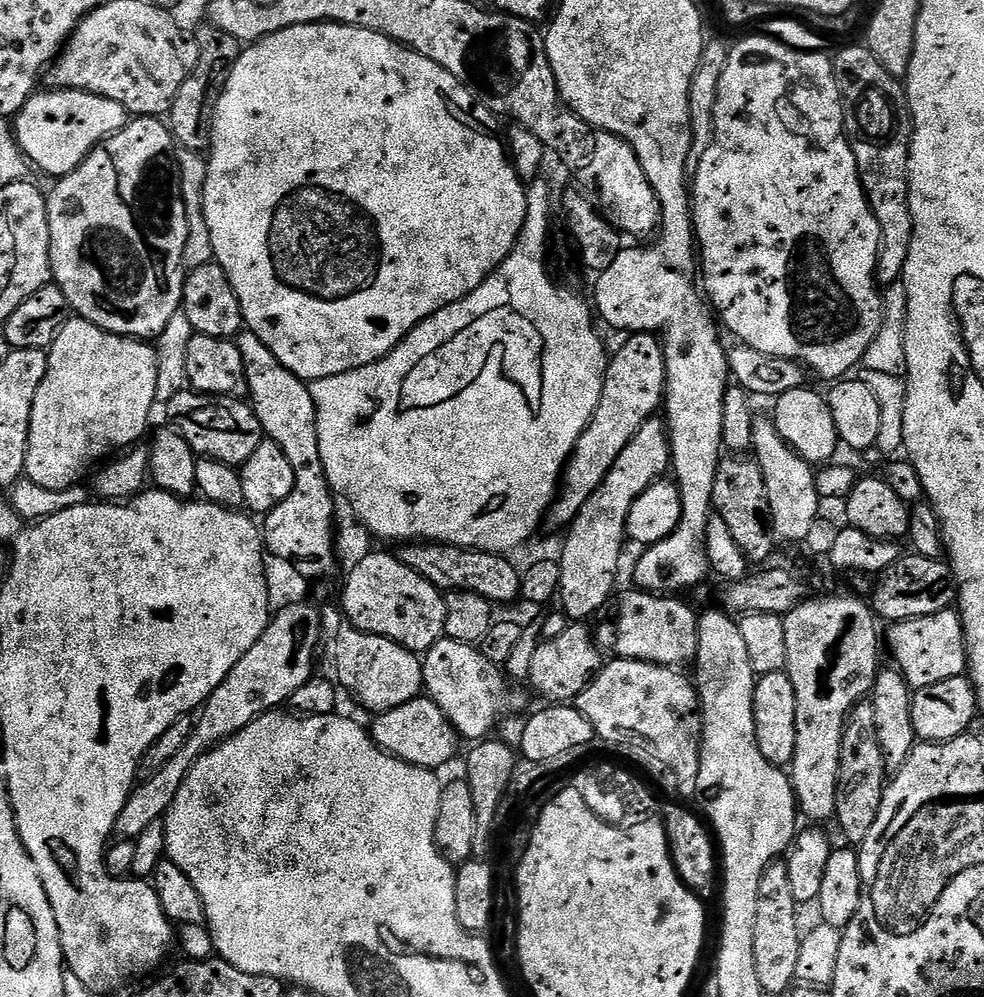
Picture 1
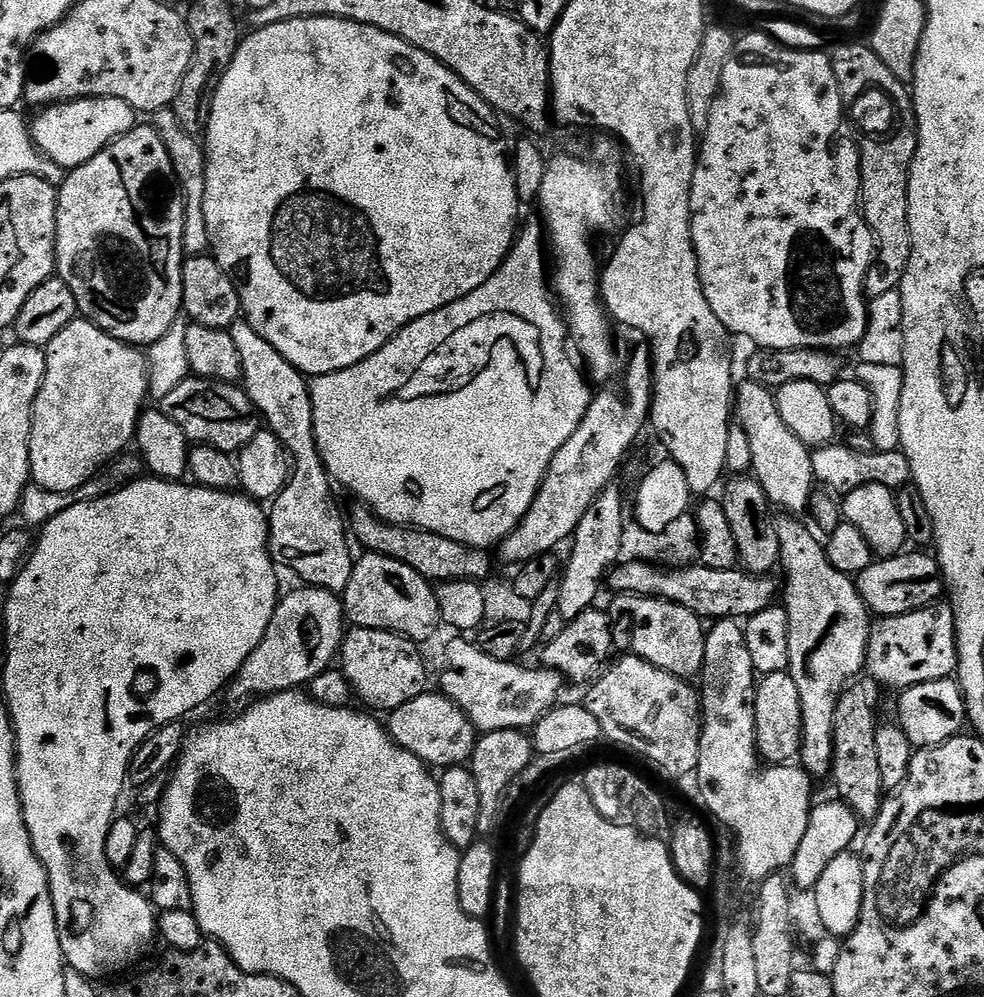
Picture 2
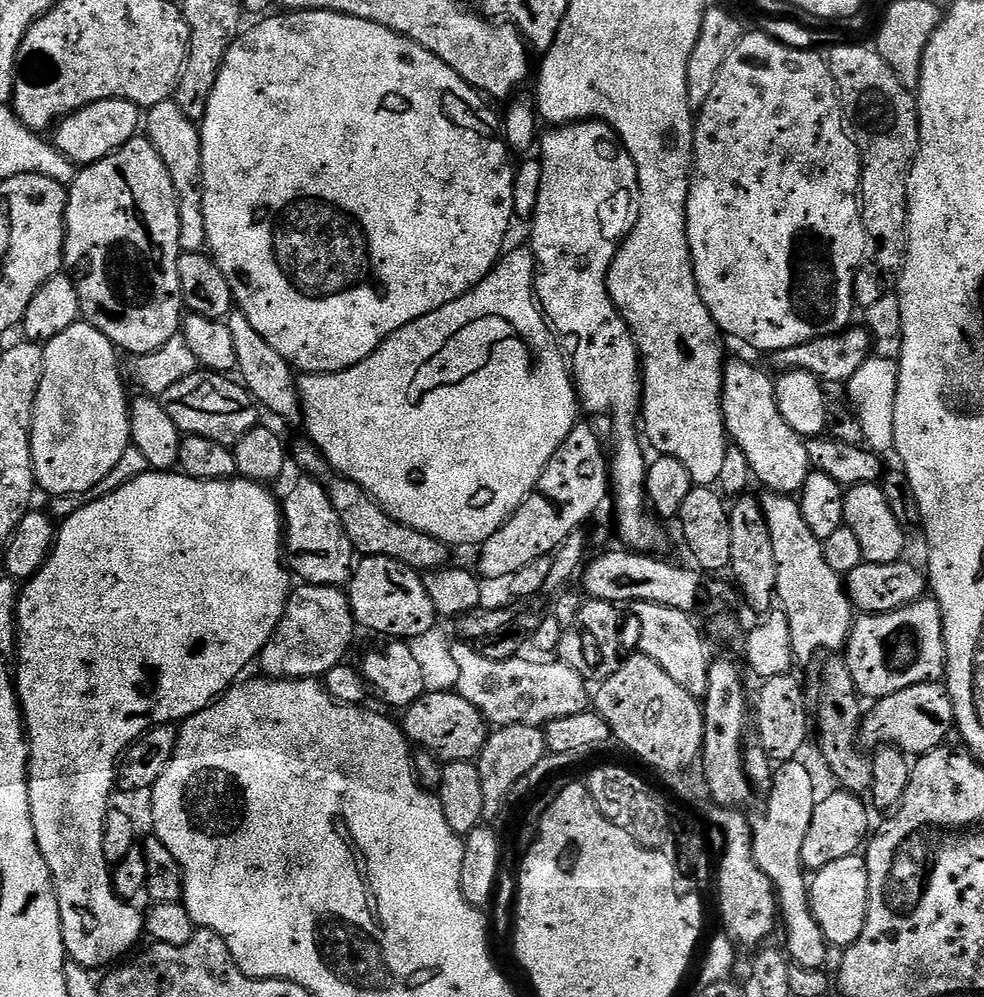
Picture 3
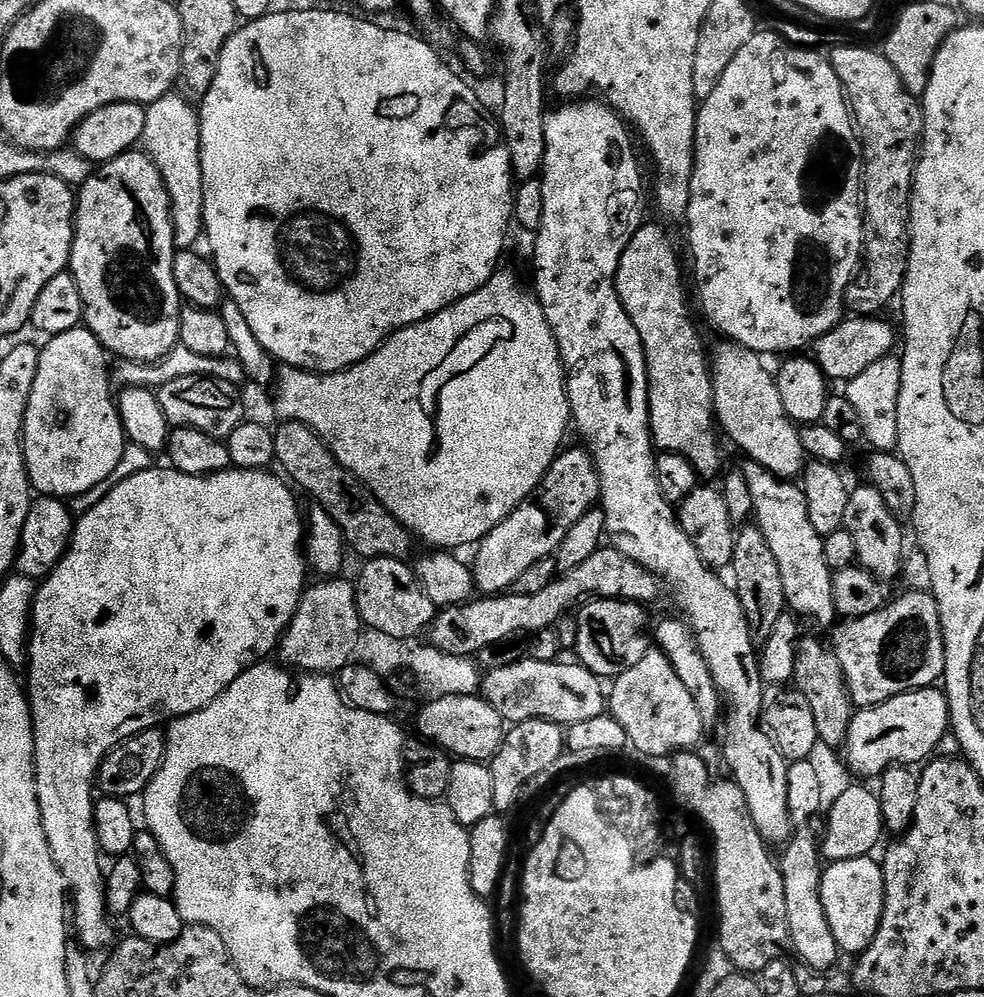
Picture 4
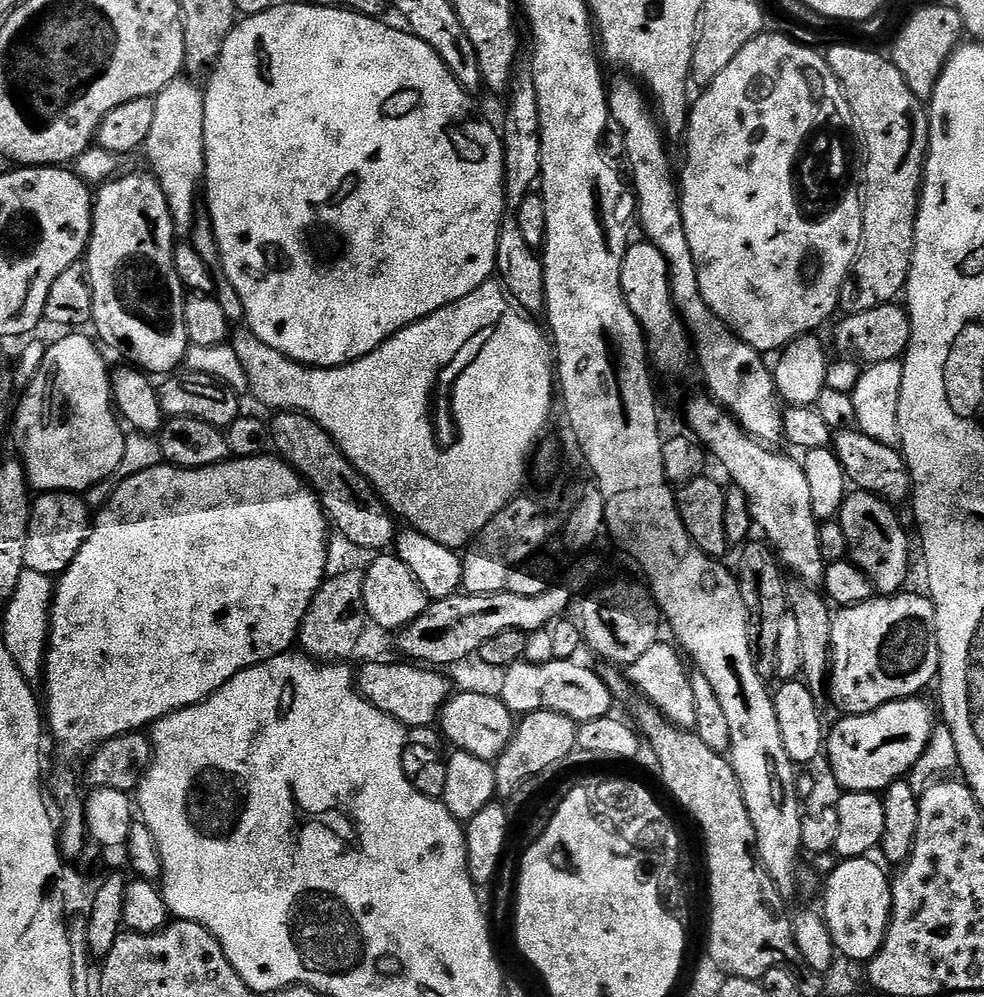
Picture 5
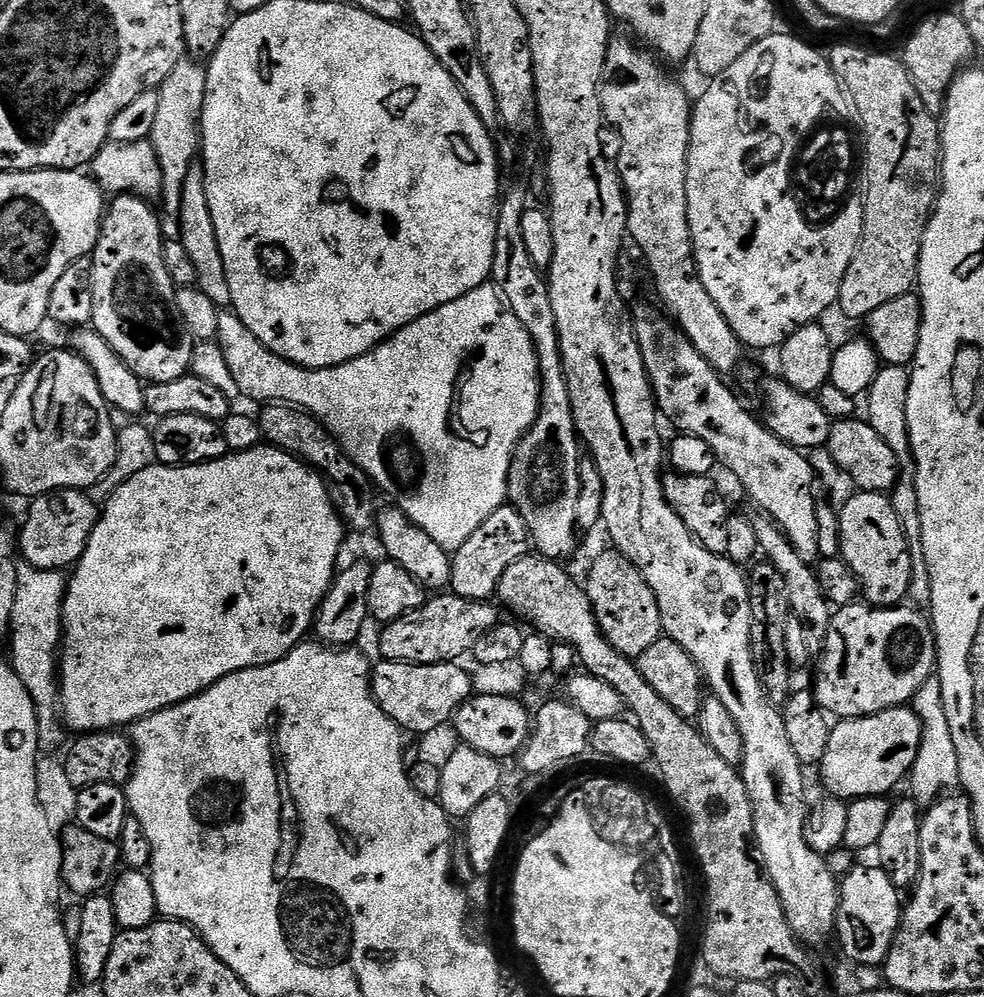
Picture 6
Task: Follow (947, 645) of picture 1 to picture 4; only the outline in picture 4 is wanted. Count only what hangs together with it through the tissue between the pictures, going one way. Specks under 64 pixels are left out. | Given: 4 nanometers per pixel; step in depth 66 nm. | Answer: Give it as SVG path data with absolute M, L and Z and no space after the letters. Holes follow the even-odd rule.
M931 591L908 592L897 600L896 597L889 599L884 607L874 610L872 614L853 616L845 619L843 623L835 629L837 632L834 655L842 666L848 693L857 709L873 708L875 704L886 702L903 692L931 688L943 677L944 635L940 625L940 611Z

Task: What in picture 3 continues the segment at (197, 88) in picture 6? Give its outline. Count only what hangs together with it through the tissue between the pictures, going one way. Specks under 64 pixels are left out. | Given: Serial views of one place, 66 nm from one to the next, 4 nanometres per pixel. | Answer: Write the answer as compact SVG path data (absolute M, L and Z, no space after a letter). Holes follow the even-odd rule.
M170 99L147 109L146 135L154 150L158 150L162 162L166 162L166 170L170 170L176 197L180 200L180 233L178 234L180 250L199 252L207 245L208 239L206 218L202 214L204 183L202 182L202 146L197 121L186 118L186 114L178 110L175 99Z

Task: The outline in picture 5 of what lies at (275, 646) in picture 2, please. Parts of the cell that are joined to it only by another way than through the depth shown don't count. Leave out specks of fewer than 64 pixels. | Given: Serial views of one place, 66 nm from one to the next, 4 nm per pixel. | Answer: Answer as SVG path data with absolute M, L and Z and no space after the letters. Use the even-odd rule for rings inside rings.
M360 570L340 572L325 579L300 623L298 648L303 655L311 656L317 662L344 662L354 656L354 648L366 625L363 585L364 573Z

